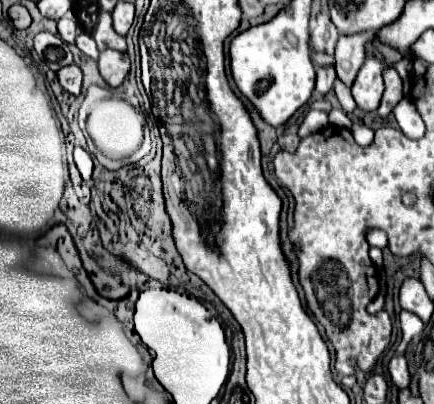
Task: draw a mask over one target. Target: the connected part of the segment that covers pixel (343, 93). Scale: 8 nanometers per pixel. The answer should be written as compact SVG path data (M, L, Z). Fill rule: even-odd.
M336 76L336 82L334 82L334 90L336 90L336 98L338 98L342 110L344 110L346 114L350 114L350 112L356 108L356 102L354 102L354 98L352 98L352 94L350 94L350 88L344 86L338 76Z

